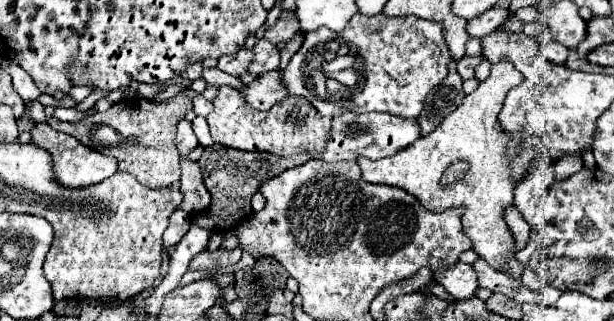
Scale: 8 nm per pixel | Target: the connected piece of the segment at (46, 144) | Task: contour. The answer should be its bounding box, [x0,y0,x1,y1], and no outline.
[31,123,117,187]

